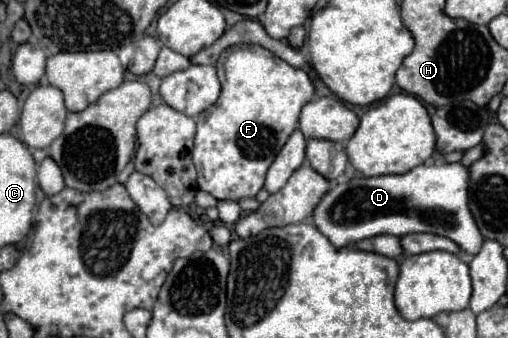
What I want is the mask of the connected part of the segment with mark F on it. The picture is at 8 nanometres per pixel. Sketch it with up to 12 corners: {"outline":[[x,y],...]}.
{"outline":[[259,45],[217,59],[193,165],[255,197],[315,89]]}

